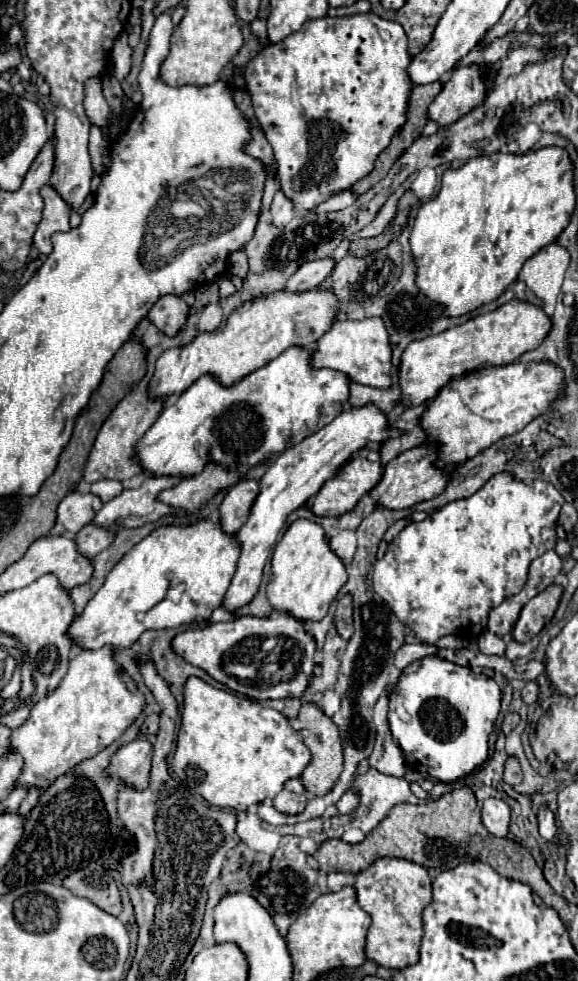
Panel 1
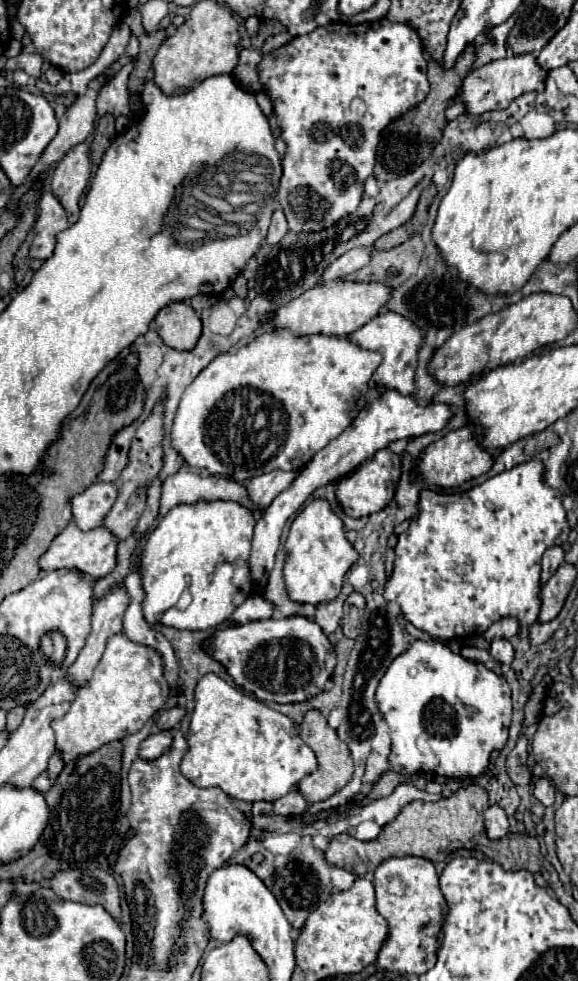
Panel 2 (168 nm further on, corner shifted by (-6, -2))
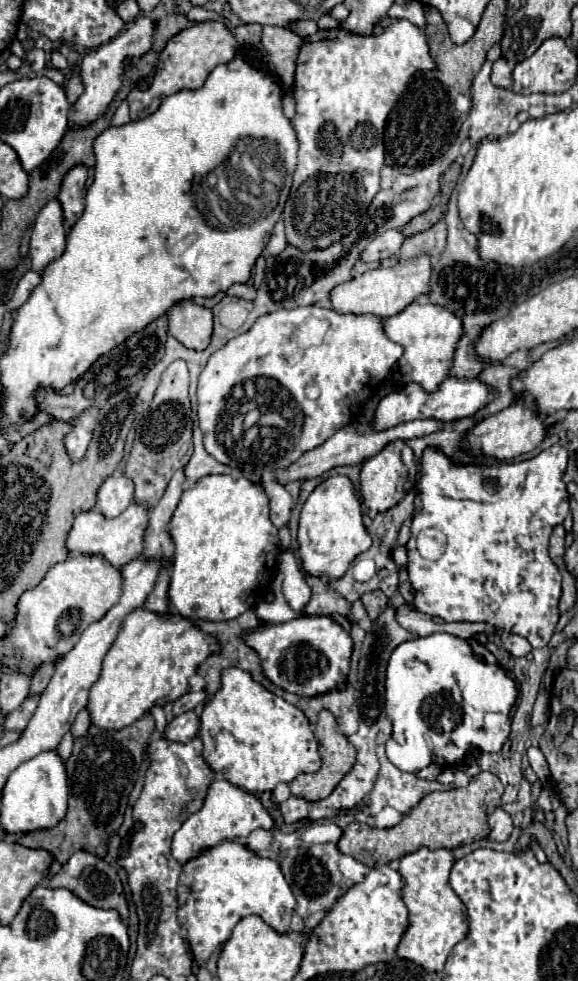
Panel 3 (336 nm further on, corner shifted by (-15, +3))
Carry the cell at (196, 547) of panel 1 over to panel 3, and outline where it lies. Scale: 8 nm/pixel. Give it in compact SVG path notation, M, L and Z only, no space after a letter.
M206 476L198 484L186 490L180 498L176 512L172 514L168 534L174 542L174 566L170 576L168 600L172 608L190 620L224 622L238 618L246 610L254 608L268 592L276 574L278 558L278 528L272 526L268 516L268 498L262 488L246 478L232 480L230 476Z

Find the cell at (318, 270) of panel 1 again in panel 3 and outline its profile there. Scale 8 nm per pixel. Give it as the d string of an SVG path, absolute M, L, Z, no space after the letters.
M388 230L368 242L368 246L360 252L360 260L362 262L386 260L386 258L394 256L396 250L400 250L402 242L404 242L404 236L400 234L400 230Z

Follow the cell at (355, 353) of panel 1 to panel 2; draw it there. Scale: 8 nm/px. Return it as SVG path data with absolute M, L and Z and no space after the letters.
M385 311L385 313L377 315L373 321L369 321L367 325L363 325L361 329L357 329L351 335L351 341L363 349L379 351L383 355L383 363L373 375L377 387L397 389L401 395L413 395L417 391L415 369L417 369L419 347L423 345L425 335L423 335L421 327L415 327L415 323L411 323L411 319L407 319L403 315L395 315L393 311Z

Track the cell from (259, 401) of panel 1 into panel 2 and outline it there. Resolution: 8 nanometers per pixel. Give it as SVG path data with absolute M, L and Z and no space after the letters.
M275 327L273 331L267 333L259 333L253 341L249 341L247 345L239 347L233 353L223 353L217 355L195 379L191 385L187 385L177 415L175 415L175 423L173 423L173 447L185 457L187 465L191 467L201 467L201 469L209 469L209 473L213 475L229 475L241 483L249 481L255 475L263 475L275 469L281 471L291 471L297 467L307 465L313 455L317 451L321 451L329 441L333 441L335 437L341 435L341 431L345 431L351 425L351 419L355 419L355 415L365 407L365 393L367 393L367 383L373 375L373 371L379 367L381 363L381 355L377 351L367 351L361 349L359 345L351 343L349 337L335 337L335 335L323 335L323 333L313 333L313 335L295 335L289 329L283 327Z

